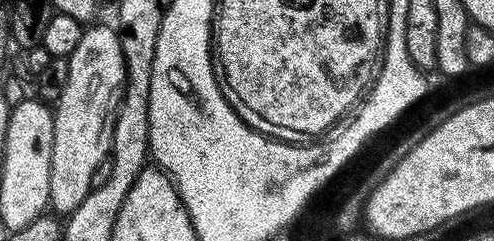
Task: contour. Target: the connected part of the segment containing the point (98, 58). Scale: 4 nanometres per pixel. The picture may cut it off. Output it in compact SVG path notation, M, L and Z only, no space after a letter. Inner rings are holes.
M112 26L109 27L85 27L83 37L79 41L79 49L69 55L69 72L67 73L67 85L63 93L57 98L53 111L53 128L55 129L55 141L51 153L51 185L49 186L49 207L54 212L68 213L74 211L87 197L87 193L93 190L91 177L99 161L109 158L111 149L111 137L115 129L115 117L119 109L121 94L125 88L125 62L123 61L123 49L119 45L119 37Z

